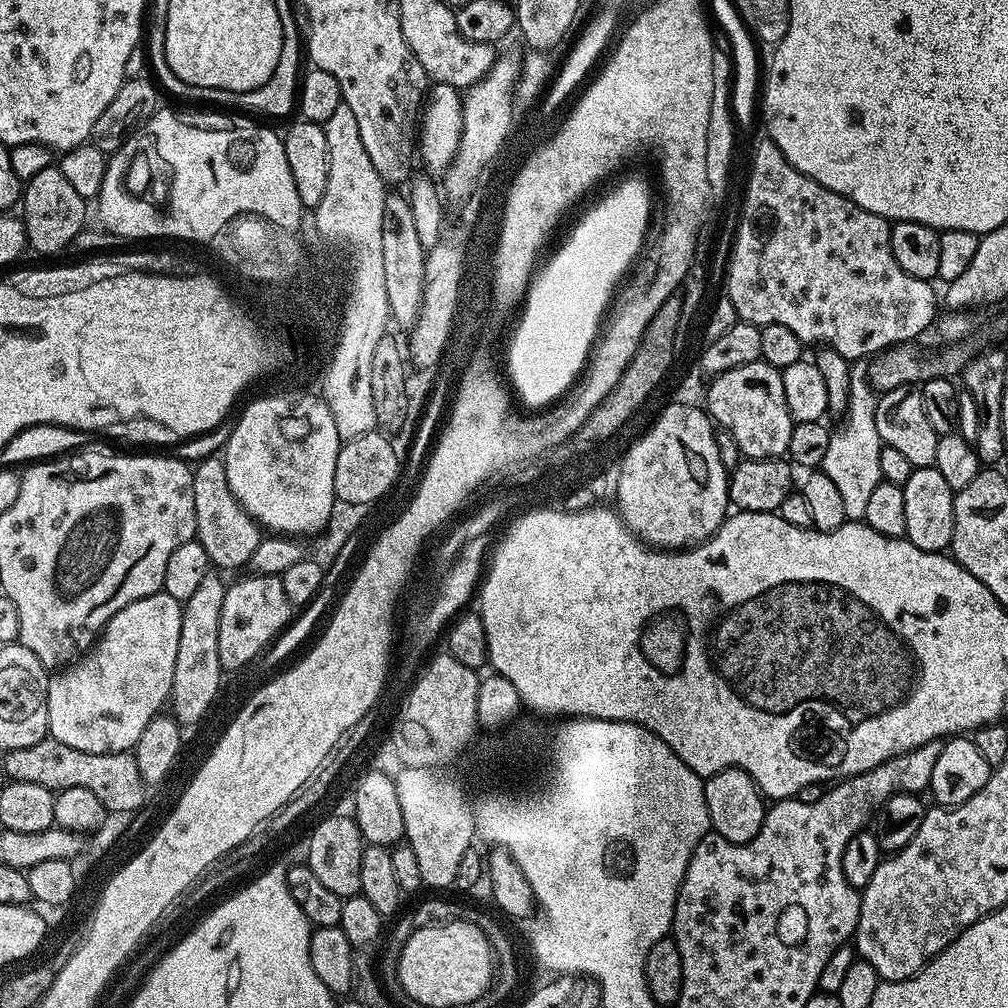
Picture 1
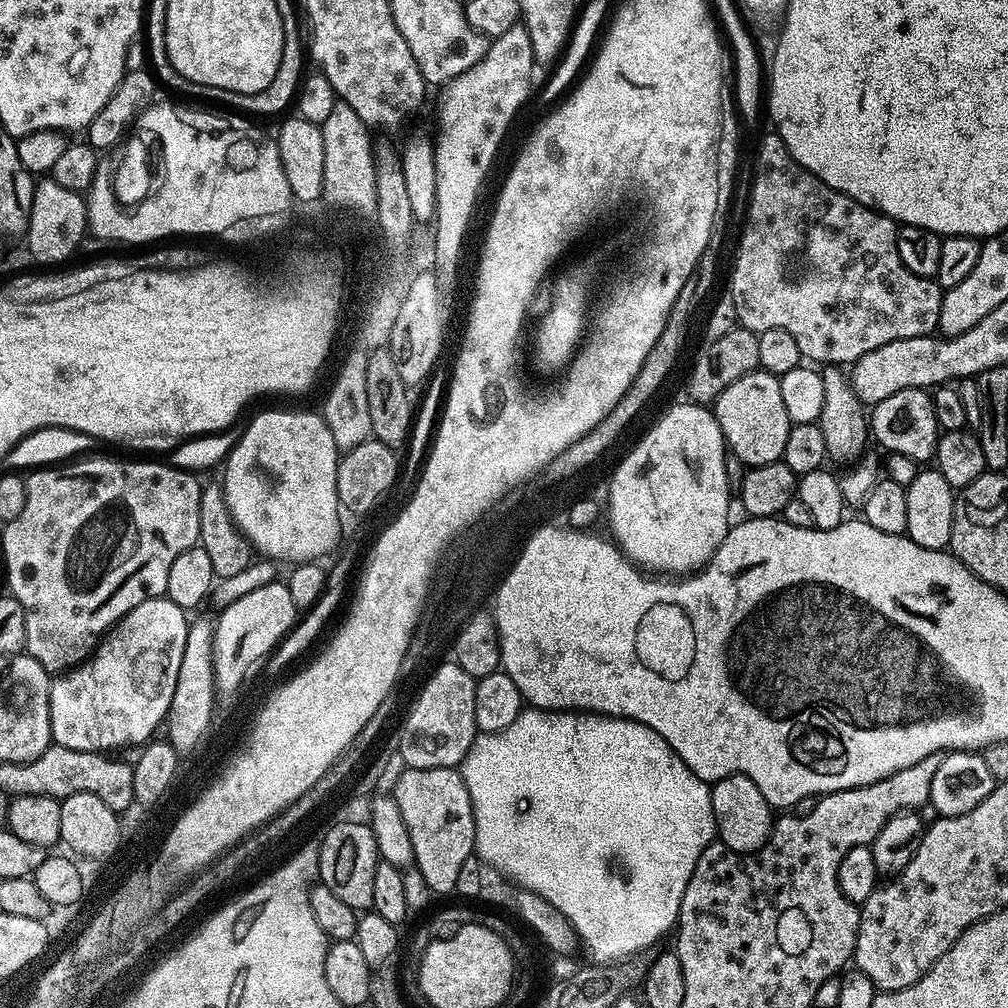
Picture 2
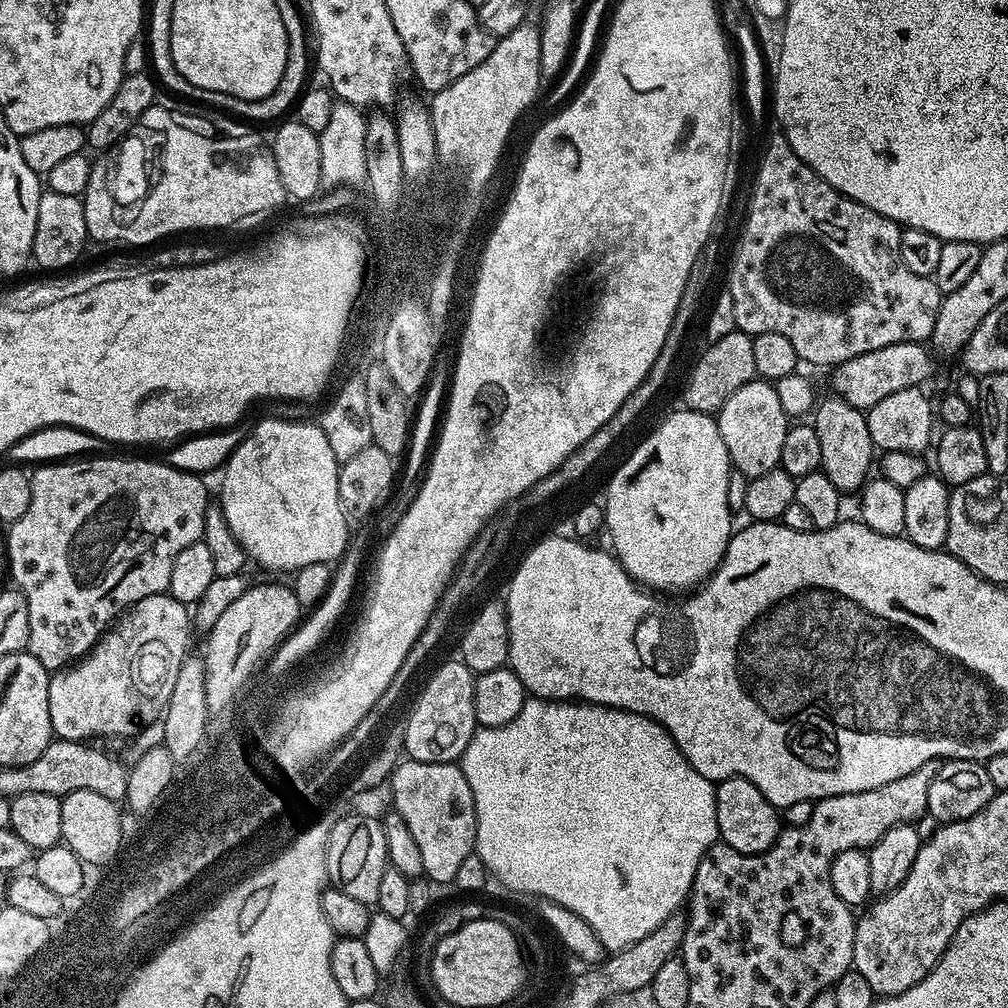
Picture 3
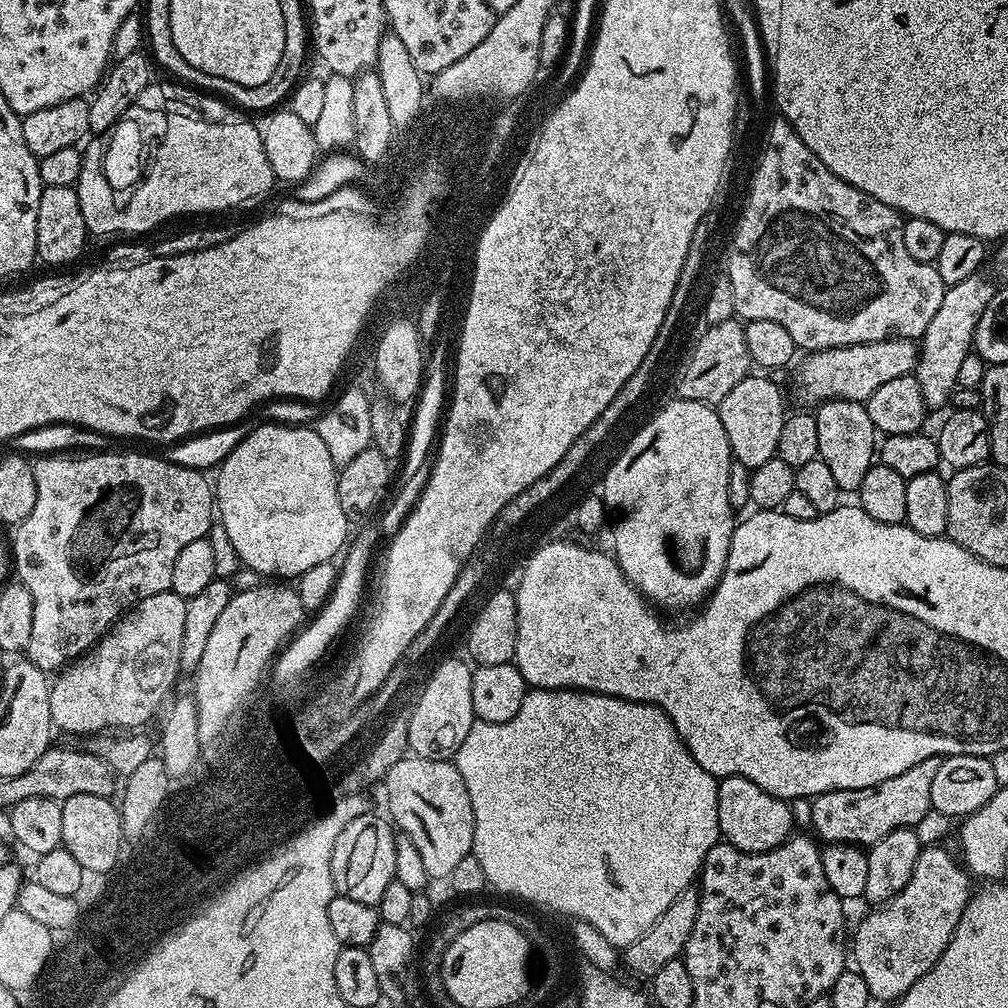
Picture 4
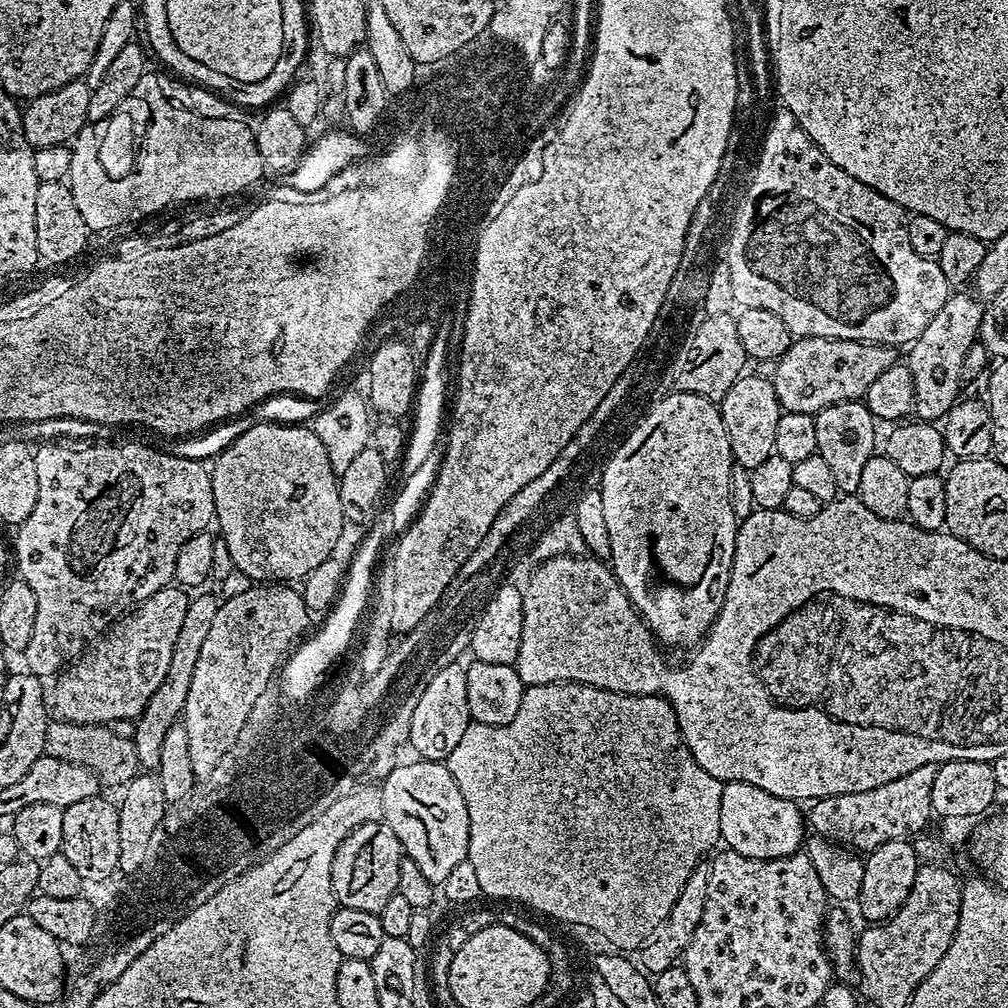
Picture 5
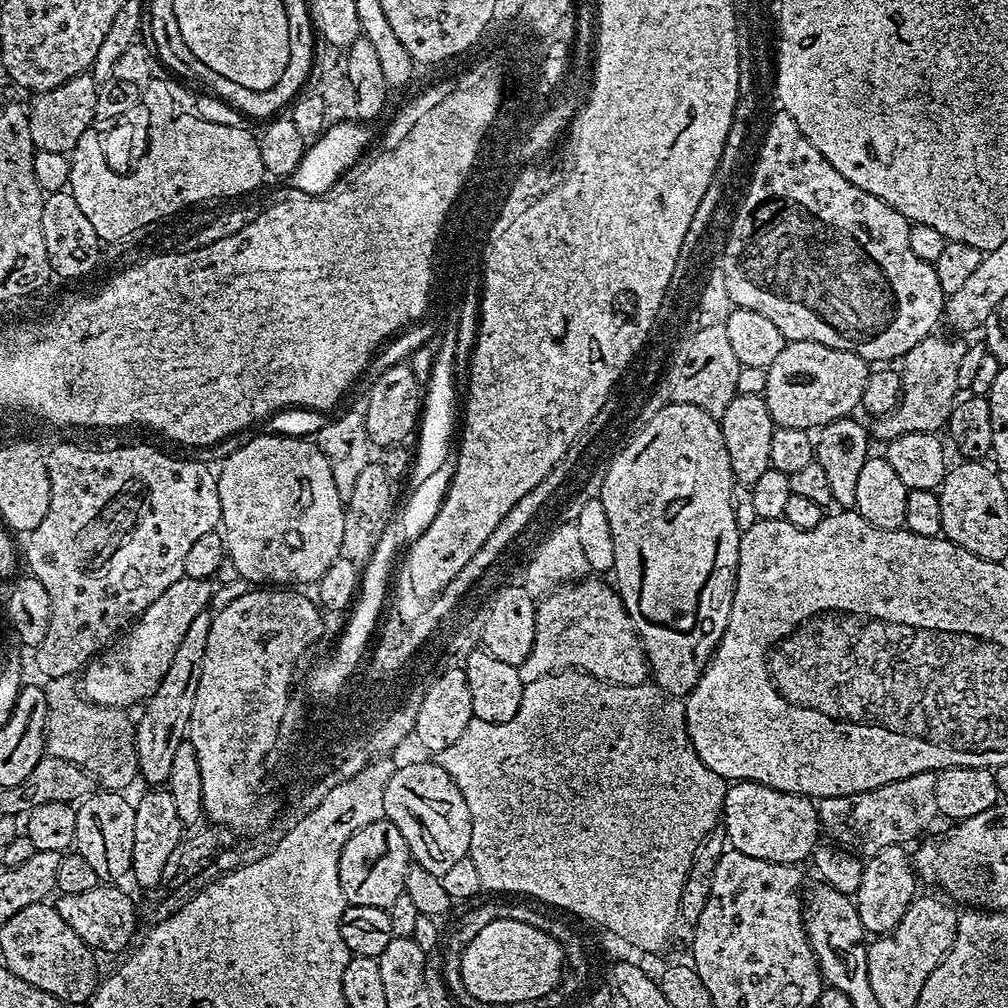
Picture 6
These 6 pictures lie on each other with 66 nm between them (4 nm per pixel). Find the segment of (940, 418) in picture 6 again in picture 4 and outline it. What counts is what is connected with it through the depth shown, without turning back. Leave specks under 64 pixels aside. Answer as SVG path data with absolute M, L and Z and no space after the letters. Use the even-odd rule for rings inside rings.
M980 272L945 287L942 306L938 306L938 314L930 318L930 326L926 326L924 331L924 345L919 345L918 365L914 373L922 386L924 403L929 409L942 407L951 398L952 391L957 391L958 370L961 369L963 359L973 351L976 327L986 306L990 306L990 298L996 289L997 285L991 284Z

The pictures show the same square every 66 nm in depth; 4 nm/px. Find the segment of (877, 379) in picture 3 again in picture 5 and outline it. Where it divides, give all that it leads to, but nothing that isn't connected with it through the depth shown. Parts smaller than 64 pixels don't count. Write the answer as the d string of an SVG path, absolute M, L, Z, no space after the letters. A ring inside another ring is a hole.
M803 338L797 339L786 350L786 354L780 360L775 361L774 368L776 368L774 374L772 374L771 382L775 386L775 396L778 398L781 409L785 413L797 412L798 414L804 414L806 416L812 416L813 414L820 413L824 408L829 408L835 404L845 404L848 400L859 401L870 390L870 384L874 382L880 374L886 371L887 368L893 367L894 360L892 360L893 349L888 346L877 346L875 344L858 344L853 340L805 340Z

